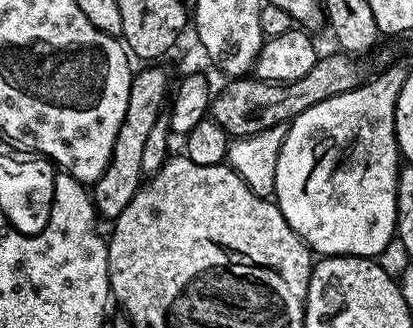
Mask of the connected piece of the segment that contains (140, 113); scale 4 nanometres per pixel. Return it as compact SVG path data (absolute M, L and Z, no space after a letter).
M159 63L148 64L140 73L138 70L132 76L129 87L129 107L125 107L125 119L121 119L121 131L117 131L117 139L113 143L113 153L105 171L93 182L93 188L90 190L96 214L100 218L119 217L121 211L125 211L125 207L129 207L133 195L139 190L139 186L144 180L141 154L145 148L145 139L149 135L149 131L153 131L153 123L161 116L169 97L167 73L161 66L162 64Z

